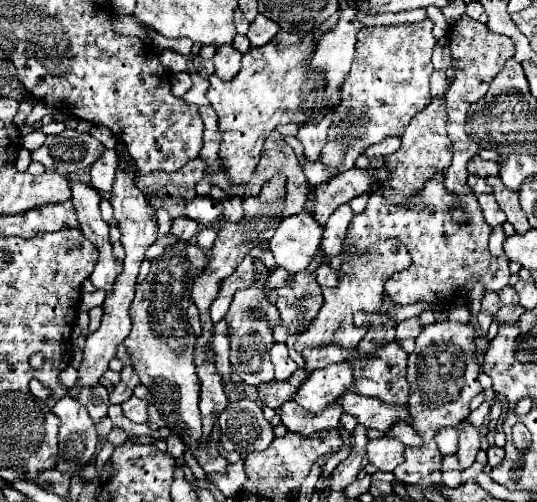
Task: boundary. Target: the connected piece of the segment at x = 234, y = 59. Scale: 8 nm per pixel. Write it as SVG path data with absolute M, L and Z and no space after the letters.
M222 45L216 49L214 53L214 75L220 77L222 81L230 81L232 77L236 77L238 69L240 69L240 59L242 55L232 47L232 45Z

